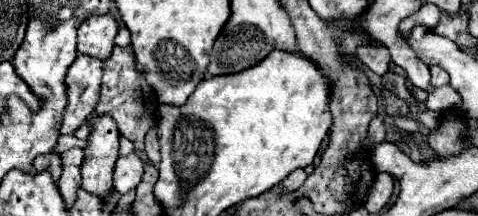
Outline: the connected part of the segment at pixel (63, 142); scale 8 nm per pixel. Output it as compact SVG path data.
M60 135L60 137L58 137L56 151L58 151L58 153L62 153L62 151L66 151L66 149L70 149L70 147L85 148L86 146L87 140L76 139L74 135Z

